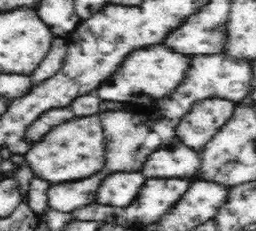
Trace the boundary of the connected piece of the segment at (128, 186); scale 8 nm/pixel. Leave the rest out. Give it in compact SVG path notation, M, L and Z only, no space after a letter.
M141 172L135 174L111 174L111 178L103 180L103 186L99 190L99 202L107 206L131 206L135 202L135 196L139 194L139 188L147 182L147 178Z

